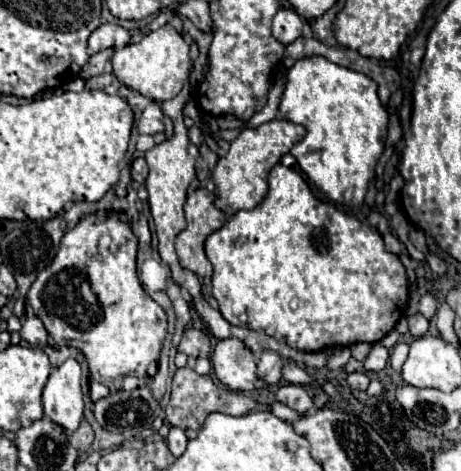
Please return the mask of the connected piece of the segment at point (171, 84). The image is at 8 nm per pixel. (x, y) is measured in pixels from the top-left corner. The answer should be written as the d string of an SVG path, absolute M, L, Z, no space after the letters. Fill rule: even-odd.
M164 25L148 35L140 43L126 45L122 49L116 49L112 57L114 75L120 83L124 83L130 89L136 89L148 99L154 99L158 103L168 101L176 97L188 79L192 61L188 55L188 43L180 37L180 33L172 25Z

